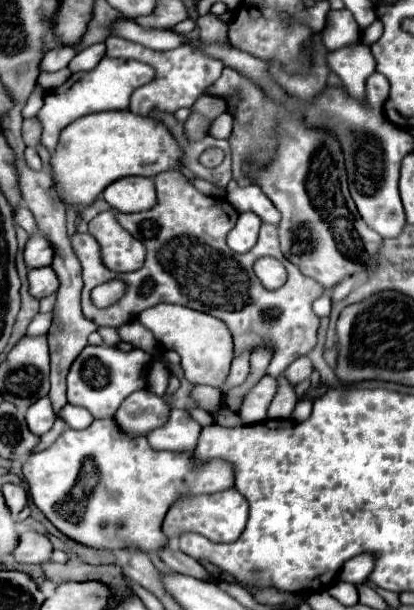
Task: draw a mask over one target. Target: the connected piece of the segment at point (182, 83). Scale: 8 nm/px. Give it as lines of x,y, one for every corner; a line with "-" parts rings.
107,37
105,45
107,45
107,57
123,57
123,59
145,61
151,67
155,67
155,71
157,71
157,79
151,81
147,87
141,87
139,91
135,91
135,95
131,97
129,109
135,115
147,115
153,109
163,111
163,113
175,113
181,107
191,109
193,103
197,101
197,97
204,94
219,79
224,68
219,61
207,59
203,53
199,53
197,49
193,49
189,45
183,45
183,47
171,49
171,51
151,51
139,43
125,41
121,37

